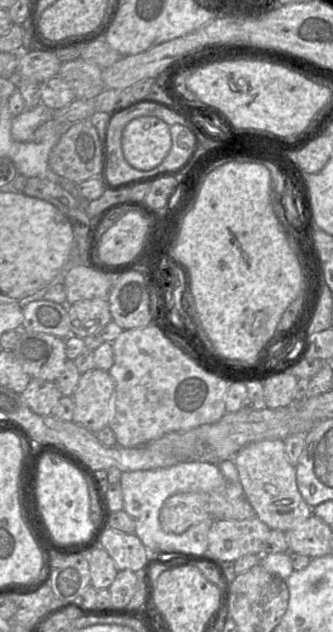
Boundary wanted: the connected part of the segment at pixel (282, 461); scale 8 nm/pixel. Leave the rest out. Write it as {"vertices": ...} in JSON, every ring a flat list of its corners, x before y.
{"vertices":[[264,439,243,447,233,458,239,473,239,481,255,515,270,529,286,532,297,527,312,513,312,508,303,499,293,465,285,451,285,441]]}

